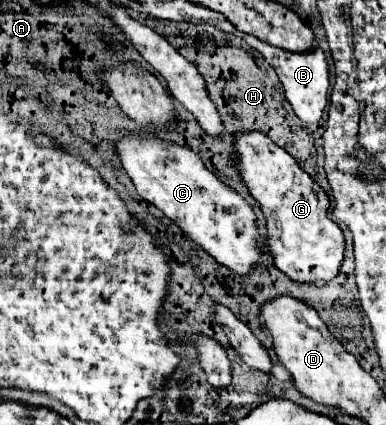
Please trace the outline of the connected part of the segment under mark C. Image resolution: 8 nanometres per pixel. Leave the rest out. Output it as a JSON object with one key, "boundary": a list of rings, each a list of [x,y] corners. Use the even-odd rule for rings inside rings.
{"boundary":[[[155,135],[149,139],[123,137],[123,141],[117,143],[117,153],[137,193],[145,201],[153,203],[163,215],[175,221],[197,245],[213,255],[217,263],[241,277],[251,273],[261,257],[255,213],[239,193],[205,169],[201,159],[189,147],[161,141]]]}

